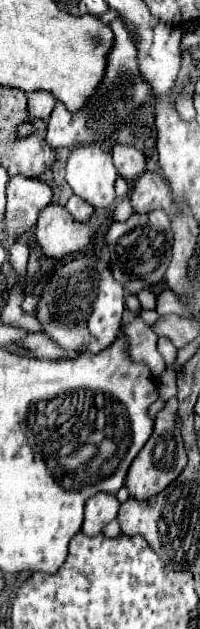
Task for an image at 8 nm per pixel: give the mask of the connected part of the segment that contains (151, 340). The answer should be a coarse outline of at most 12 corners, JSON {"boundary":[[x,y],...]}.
{"boundary":[[135,318],[125,326],[129,356],[153,376],[165,370],[159,336]]}

